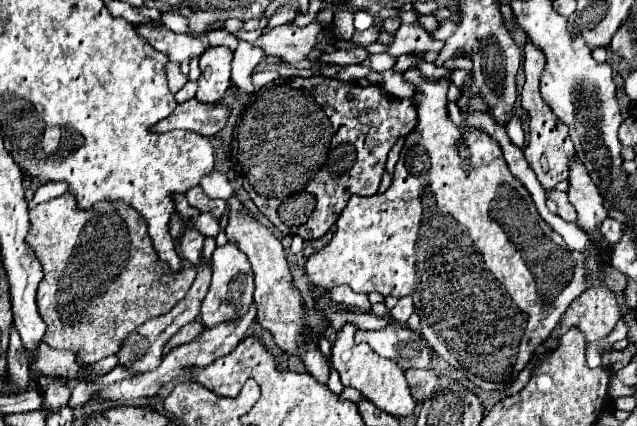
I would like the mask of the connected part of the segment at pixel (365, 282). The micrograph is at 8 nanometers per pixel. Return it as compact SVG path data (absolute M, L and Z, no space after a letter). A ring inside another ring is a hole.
M409 67L403 73L403 79L415 87L413 103L415 103L415 109L417 109L417 125L405 137L405 145L403 145L399 161L395 165L391 187L385 193L375 193L371 197L351 195L349 203L345 205L345 209L341 211L341 215L335 223L333 239L321 251L307 257L305 273L307 273L309 281L315 287L323 289L323 291L329 291L329 289L339 287L339 285L349 285L355 293L381 293L383 297L387 297L387 295L395 295L395 297L409 295L409 297L413 297L413 303L415 303L415 307L421 315L421 335L431 343L435 353L441 359L445 359L447 363L451 363L451 365L455 363L457 369L463 369L465 375L477 387L481 387L485 391L503 391L519 375L519 371L531 361L535 349L549 337L549 333L555 329L555 325L559 323L561 315L571 305L571 301L575 297L579 297L587 287L591 287L595 283L595 277L599 277L599 265L595 265L595 261L591 261L591 257L595 257L595 249L589 251L587 259L585 259L583 253L577 253L577 251L571 253L567 249L565 241L561 239L561 235L557 235L541 219L541 215L537 213L537 209L533 205L533 199L531 199L529 191L523 187L523 183L509 171L509 167L503 159L501 145L497 141L493 141L485 131L481 131L481 129L461 129L449 119L447 89L451 85L451 77L441 77L433 83L427 83L427 79L423 79L419 67ZM459 141L461 141L461 145L467 145L469 157L459 155Z

